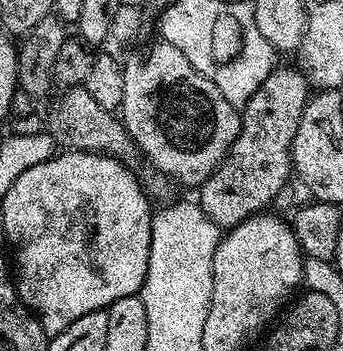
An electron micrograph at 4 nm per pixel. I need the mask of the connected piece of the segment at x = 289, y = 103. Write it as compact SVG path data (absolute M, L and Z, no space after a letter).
M278 65L264 77L264 85L260 85L241 108L242 128L236 141L222 163L200 184L197 202L219 229L235 227L245 219L265 212L269 208L266 206L281 193L286 178L291 178L290 146L294 144L300 117L312 94L307 76L299 71Z

